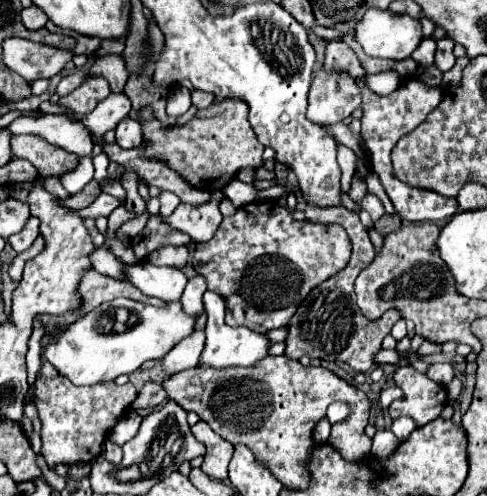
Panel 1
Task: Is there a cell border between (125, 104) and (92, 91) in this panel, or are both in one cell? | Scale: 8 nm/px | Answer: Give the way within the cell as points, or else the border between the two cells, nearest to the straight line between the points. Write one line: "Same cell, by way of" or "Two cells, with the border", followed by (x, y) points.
Two cells, with the border (79, 120), (80, 116), (93, 111), (112, 92)

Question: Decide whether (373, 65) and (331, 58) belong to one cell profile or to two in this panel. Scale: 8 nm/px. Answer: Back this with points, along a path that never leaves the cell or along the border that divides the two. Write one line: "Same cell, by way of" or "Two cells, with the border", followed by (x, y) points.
Two cells, with the border (340, 40), (344, 41), (345, 43), (348, 43), (353, 48), (353, 51), (357, 54), (357, 57), (363, 64), (366, 74)

